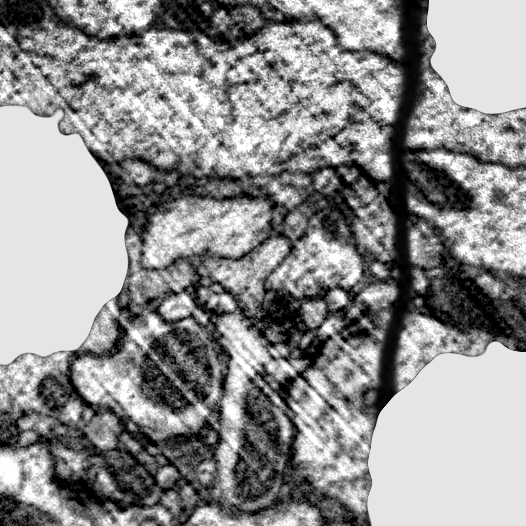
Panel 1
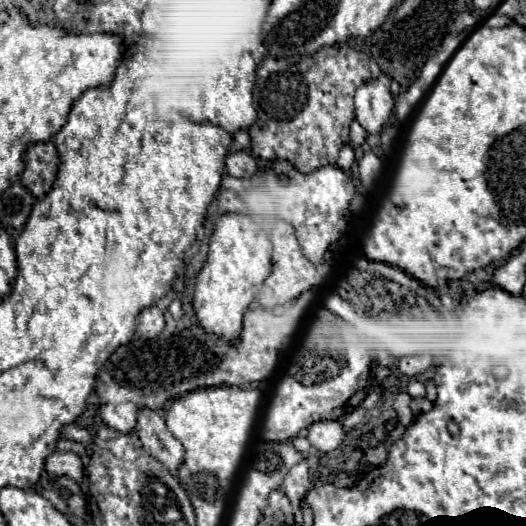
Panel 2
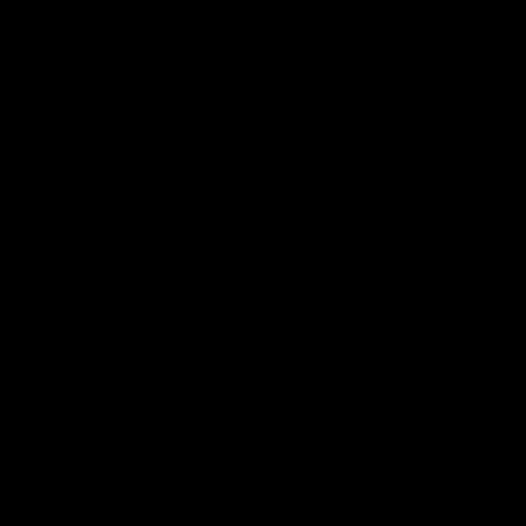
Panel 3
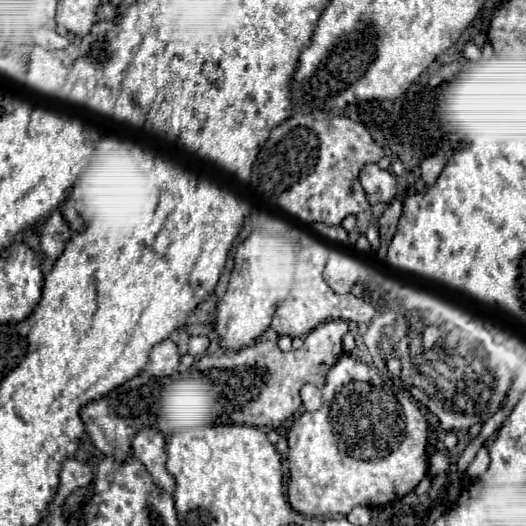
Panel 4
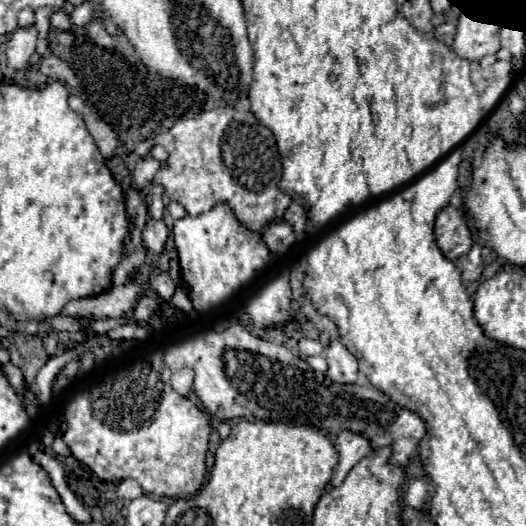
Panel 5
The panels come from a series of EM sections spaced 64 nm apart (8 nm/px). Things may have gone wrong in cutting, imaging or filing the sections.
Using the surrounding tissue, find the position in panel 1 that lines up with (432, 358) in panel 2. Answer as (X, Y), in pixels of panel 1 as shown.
(226, 491)

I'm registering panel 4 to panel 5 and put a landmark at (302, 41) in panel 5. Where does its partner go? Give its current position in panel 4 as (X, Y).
(255, 36)

